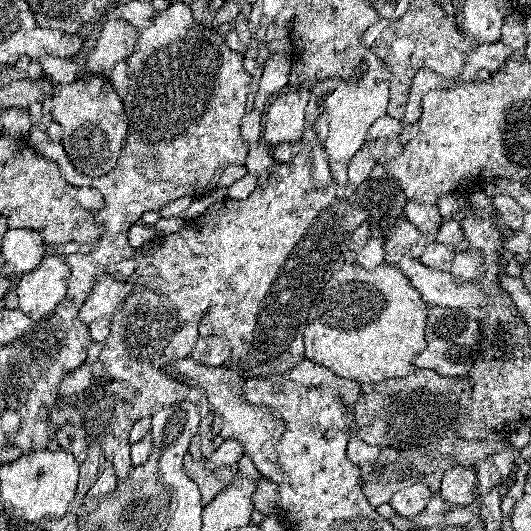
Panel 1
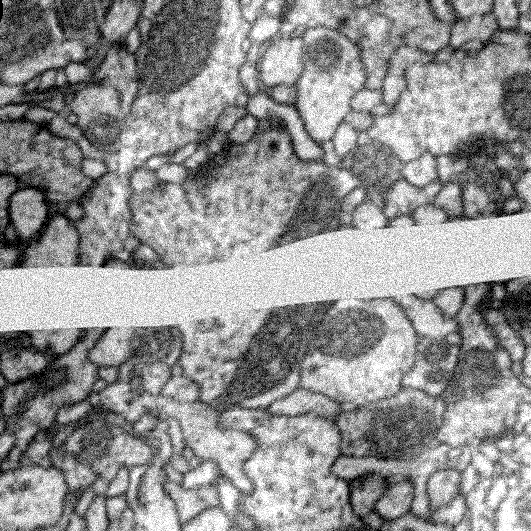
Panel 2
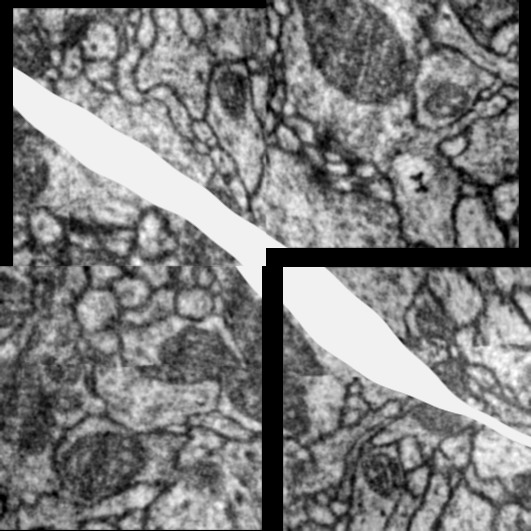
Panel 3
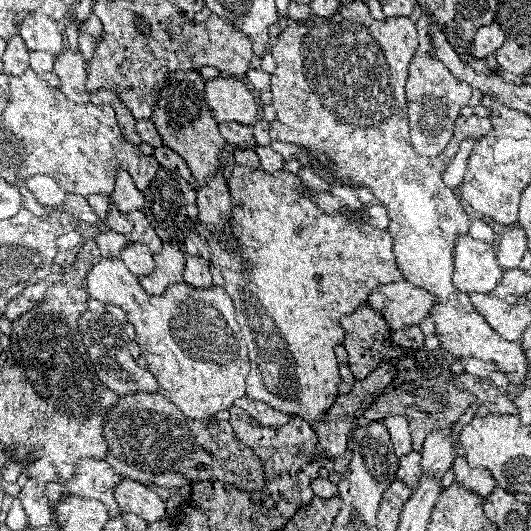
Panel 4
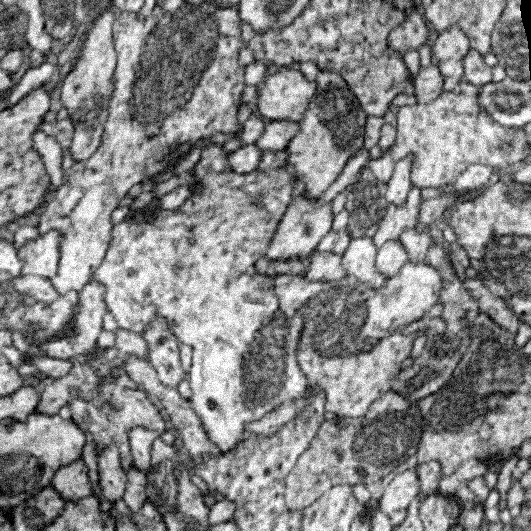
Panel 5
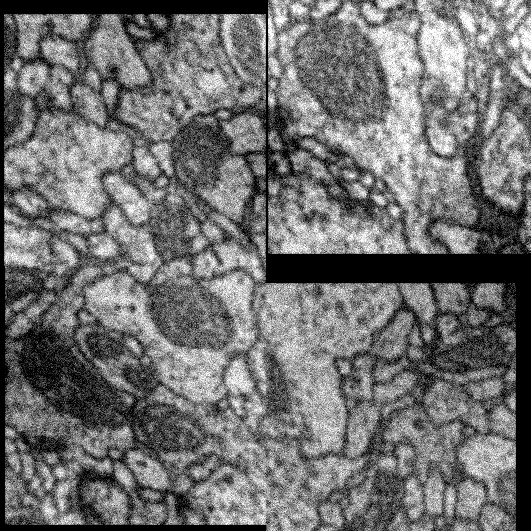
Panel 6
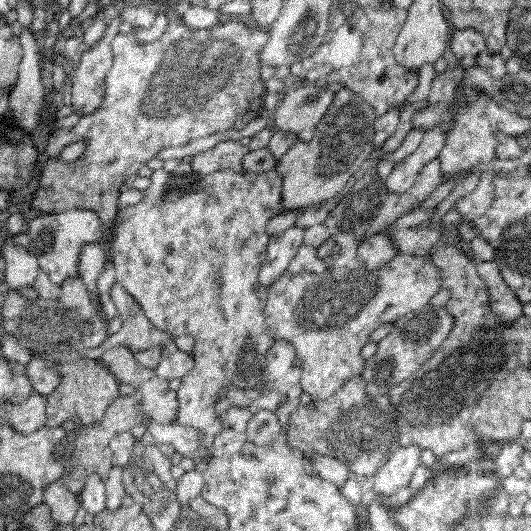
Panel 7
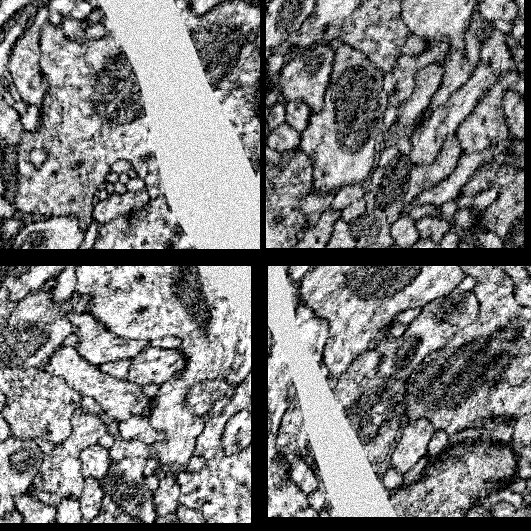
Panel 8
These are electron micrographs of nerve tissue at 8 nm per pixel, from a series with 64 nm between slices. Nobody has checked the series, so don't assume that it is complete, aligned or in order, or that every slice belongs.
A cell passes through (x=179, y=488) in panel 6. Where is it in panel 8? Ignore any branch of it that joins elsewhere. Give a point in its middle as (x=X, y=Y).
(x=317, y=500)

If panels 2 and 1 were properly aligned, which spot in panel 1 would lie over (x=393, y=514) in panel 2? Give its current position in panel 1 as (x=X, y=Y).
(x=407, y=509)

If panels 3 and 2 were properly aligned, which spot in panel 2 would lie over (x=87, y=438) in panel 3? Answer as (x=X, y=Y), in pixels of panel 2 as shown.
(x=408, y=406)

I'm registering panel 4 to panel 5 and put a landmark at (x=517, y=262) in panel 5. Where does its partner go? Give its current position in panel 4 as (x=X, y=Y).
(x=10, y=260)

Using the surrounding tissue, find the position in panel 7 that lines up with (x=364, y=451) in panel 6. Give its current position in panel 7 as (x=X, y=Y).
(x=164, y=428)

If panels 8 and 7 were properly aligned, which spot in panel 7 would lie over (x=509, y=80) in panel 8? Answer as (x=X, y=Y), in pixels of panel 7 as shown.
(x=484, y=109)

